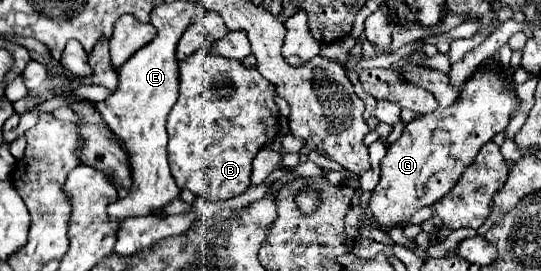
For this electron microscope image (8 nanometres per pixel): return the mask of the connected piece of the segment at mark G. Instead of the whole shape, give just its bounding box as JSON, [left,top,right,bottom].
[359,59,517,231]

